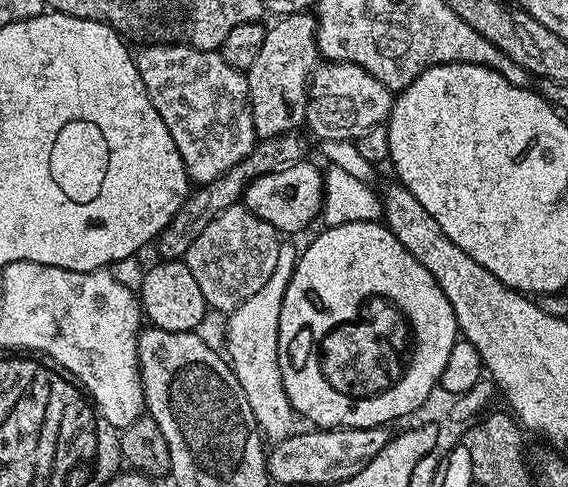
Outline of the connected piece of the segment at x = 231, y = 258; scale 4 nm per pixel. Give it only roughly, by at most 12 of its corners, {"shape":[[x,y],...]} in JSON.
{"shape":[[236,202],[182,259],[209,309],[266,286],[282,234]]}

